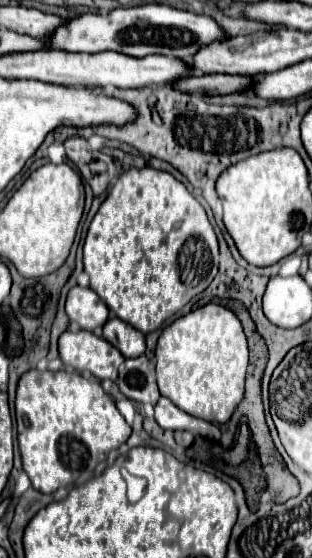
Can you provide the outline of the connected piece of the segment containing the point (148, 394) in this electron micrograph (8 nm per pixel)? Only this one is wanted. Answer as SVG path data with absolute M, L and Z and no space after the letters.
M146 356L124 360L116 384L126 398L140 404L156 404L160 398L154 364Z

